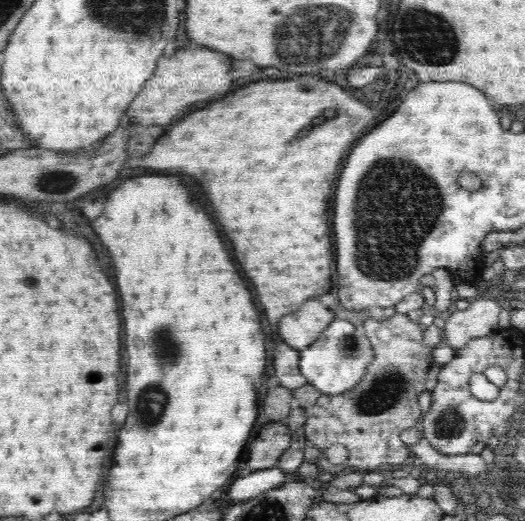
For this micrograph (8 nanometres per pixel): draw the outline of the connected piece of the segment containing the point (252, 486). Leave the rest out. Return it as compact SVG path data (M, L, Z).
M277 466L265 471L255 471L255 473L249 473L247 477L233 481L233 485L229 487L228 499L235 504L250 500L264 491L283 485L286 481L285 471L277 469Z

